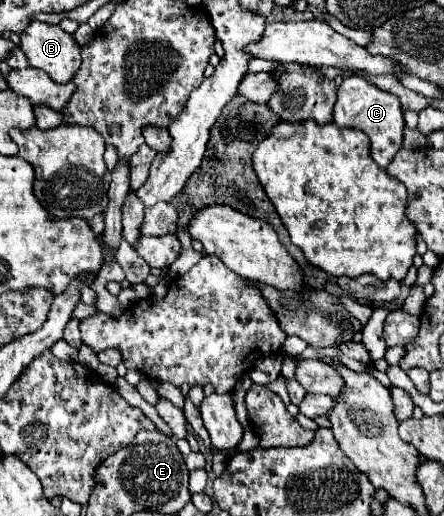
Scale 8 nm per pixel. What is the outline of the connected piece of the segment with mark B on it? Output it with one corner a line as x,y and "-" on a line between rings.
31,22
31,26
27,26
27,30
21,34
21,44
19,48
25,52
25,56
29,58
29,64
33,68
41,68
47,74
51,74
51,78
59,84
65,84
69,80
73,80
75,72
81,66
81,48
75,42
73,34
65,32
59,24
47,24
47,22

